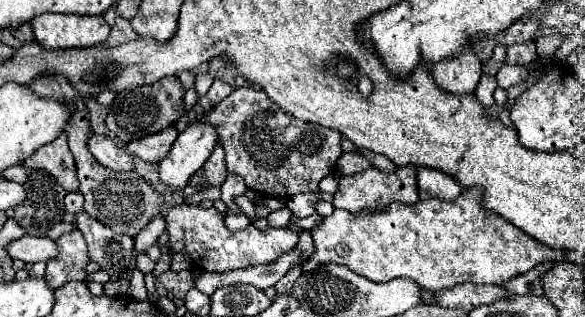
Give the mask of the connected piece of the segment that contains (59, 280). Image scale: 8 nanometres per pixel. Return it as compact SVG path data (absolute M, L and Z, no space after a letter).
M79 230L67 232L61 238L57 238L59 244L59 258L47 262L45 278L47 286L51 290L57 290L59 286L71 282L71 280L85 280L87 272L87 244Z

